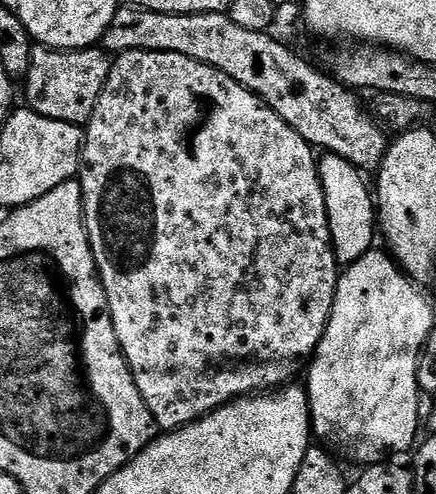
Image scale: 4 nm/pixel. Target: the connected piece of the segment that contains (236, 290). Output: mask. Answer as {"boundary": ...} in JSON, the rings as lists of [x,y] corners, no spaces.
{"boundary":[[[135,49],[129,53],[119,54],[112,61],[112,70],[109,71],[106,83],[102,87],[102,95],[94,107],[94,115],[88,120],[88,124],[84,129],[84,150],[80,156],[78,180],[82,187],[86,231],[90,239],[96,270],[100,273],[100,282],[108,300],[108,313],[112,316],[116,338],[120,344],[120,349],[124,353],[124,358],[128,361],[130,371],[134,375],[134,383],[138,387],[142,399],[146,399],[146,407],[150,407],[156,424],[161,430],[180,429],[183,425],[188,425],[199,417],[205,417],[208,413],[221,409],[223,405],[238,400],[239,397],[259,395],[265,391],[275,391],[297,380],[296,372],[300,368],[301,372],[311,362],[318,343],[326,331],[330,311],[334,307],[336,284],[340,281],[342,269],[336,260],[336,252],[332,246],[330,219],[326,211],[326,195],[320,182],[317,154],[314,152],[313,146],[309,145],[306,139],[302,139],[302,135],[298,135],[298,131],[294,131],[294,127],[286,124],[260,97],[255,97],[250,91],[246,91],[246,87],[234,83],[234,79],[230,79],[230,75],[222,75],[222,71],[218,71],[206,63],[198,63],[186,55],[178,55],[177,53],[159,53],[158,51],[138,51]]]}

